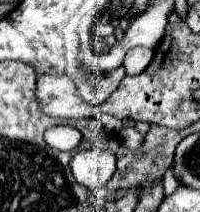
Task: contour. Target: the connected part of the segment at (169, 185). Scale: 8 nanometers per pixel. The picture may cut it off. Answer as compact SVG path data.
M169 168L163 177L163 188L165 196L172 194L179 187L179 182L175 178L172 168Z

